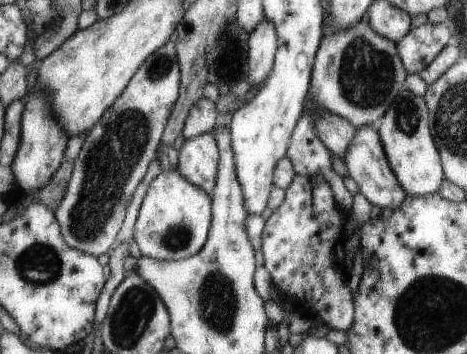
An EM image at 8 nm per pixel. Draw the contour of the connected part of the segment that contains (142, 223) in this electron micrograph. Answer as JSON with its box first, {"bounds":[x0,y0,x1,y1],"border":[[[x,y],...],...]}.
{"bounds":[133,168,211,261],"border":[[[171,168],[162,170],[145,194],[145,199],[139,210],[139,217],[135,222],[135,233],[133,241],[141,250],[141,255],[159,260],[179,261],[200,252],[208,243],[208,232],[211,230],[211,196],[199,185],[192,184],[184,177],[179,169]]]}

